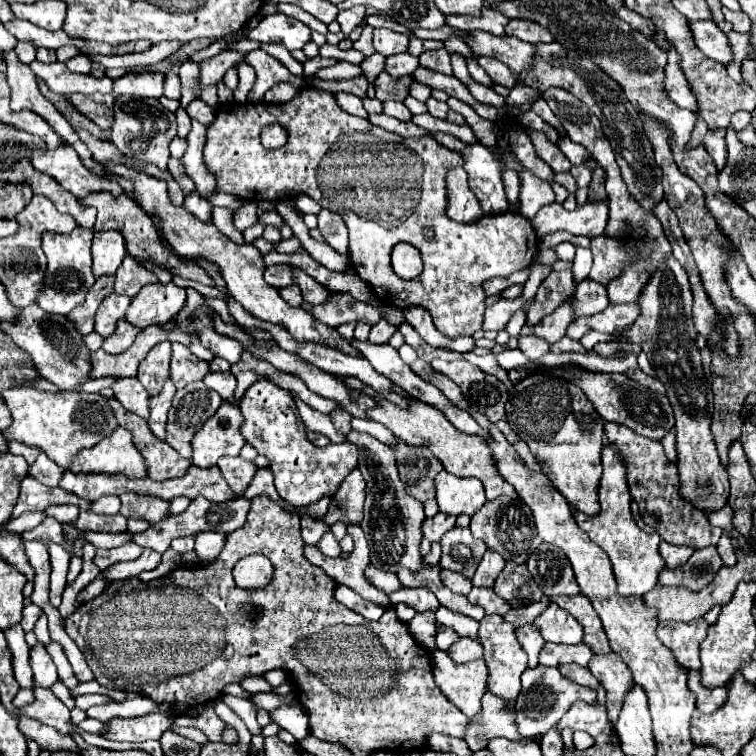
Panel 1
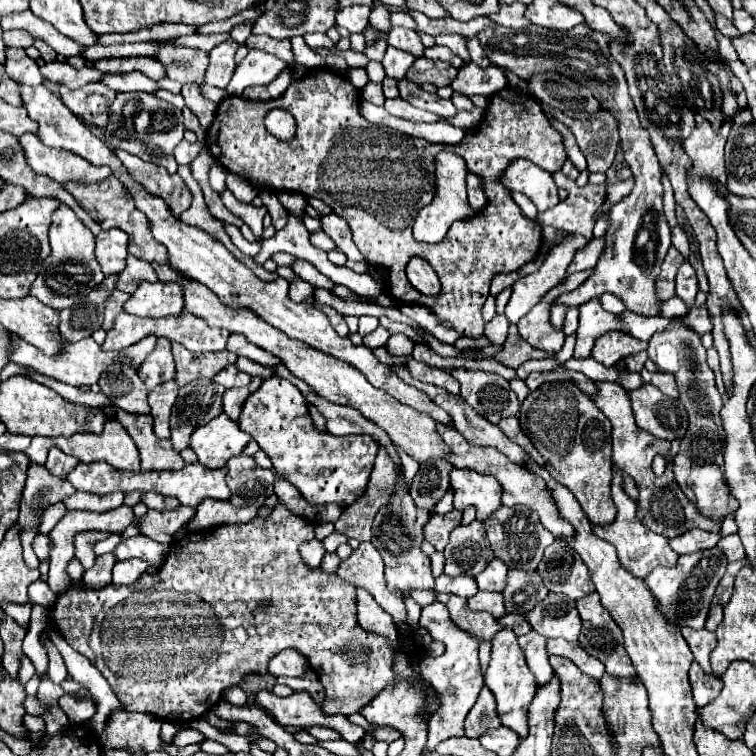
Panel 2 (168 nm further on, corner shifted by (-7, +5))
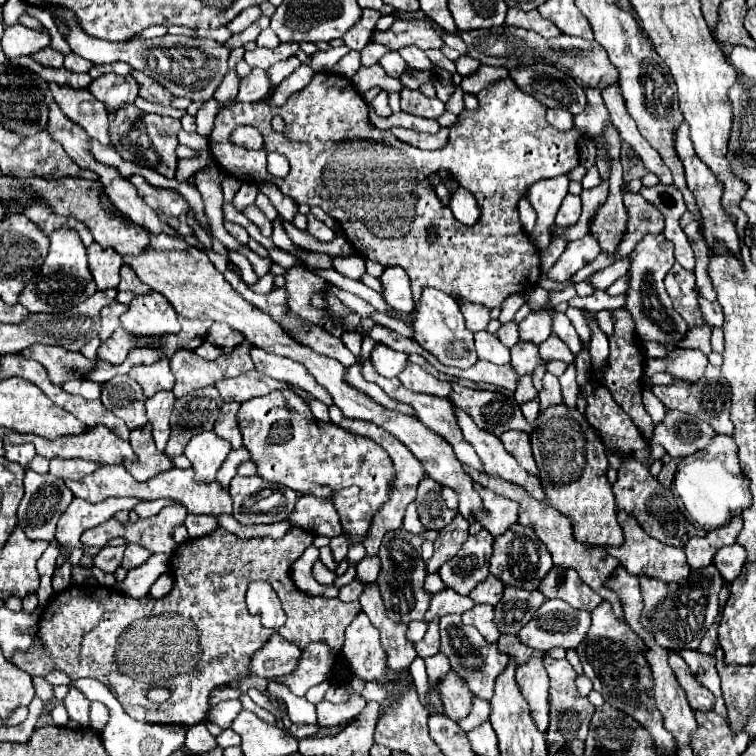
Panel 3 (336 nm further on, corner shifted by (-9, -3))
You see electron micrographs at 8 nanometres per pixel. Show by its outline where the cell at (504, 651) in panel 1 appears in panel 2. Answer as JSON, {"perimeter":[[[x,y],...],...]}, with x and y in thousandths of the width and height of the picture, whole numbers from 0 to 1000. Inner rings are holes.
{"perimeter":[[[667,831],[661,839],[651,847],[651,870],[643,886],[643,907],[651,913],[656,923],[656,939],[664,960],[680,966],[688,974],[688,981],[698,974],[698,934],[709,918],[709,899],[698,881],[693,878],[693,862],[688,862],[683,839],[672,831]]]}

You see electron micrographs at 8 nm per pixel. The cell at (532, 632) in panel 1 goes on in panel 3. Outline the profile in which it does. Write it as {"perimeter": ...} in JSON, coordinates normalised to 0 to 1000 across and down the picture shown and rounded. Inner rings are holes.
{"perimeter":[[[701,870],[696,878],[688,878],[683,886],[683,899],[688,905],[693,923],[701,931],[706,958],[712,960],[714,968],[722,968],[725,950],[728,950],[728,937],[725,937],[728,897],[722,894],[717,870]]]}

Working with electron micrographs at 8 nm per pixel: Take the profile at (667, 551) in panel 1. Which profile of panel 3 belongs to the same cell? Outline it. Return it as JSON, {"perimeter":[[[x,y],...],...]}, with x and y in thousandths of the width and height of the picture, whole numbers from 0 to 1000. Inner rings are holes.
{"perimeter":[[[974,683],[971,688],[966,688],[966,693],[958,693],[955,698],[937,704],[931,712],[913,712],[905,720],[905,730],[907,730],[913,751],[939,749],[950,725],[974,717],[979,698],[981,698],[981,685]]]}

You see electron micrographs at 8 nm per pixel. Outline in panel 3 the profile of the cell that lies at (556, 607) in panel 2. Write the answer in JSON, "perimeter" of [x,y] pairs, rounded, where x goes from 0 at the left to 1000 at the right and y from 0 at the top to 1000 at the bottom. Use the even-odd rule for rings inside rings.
{"perimeter":[[[722,794],[685,844],[712,860],[762,857],[780,831],[780,810],[754,804],[743,794]]]}

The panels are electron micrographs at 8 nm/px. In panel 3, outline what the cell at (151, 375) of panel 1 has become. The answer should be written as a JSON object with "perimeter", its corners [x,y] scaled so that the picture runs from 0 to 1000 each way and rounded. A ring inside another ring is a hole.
{"perimeter":[[[214,471],[204,481],[196,484],[177,484],[169,495],[175,503],[180,503],[193,524],[204,524],[212,516],[228,516],[230,513],[230,495],[225,489],[225,474]]]}

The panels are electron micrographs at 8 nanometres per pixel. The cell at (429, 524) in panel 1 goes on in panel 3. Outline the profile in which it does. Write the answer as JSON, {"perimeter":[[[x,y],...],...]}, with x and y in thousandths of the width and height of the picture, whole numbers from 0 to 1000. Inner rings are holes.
{"perimeter":[[[603,680],[603,685],[579,704],[579,712],[574,714],[574,735],[563,746],[563,757],[577,757],[590,741],[595,741],[606,725],[619,712],[619,693],[611,680]]]}

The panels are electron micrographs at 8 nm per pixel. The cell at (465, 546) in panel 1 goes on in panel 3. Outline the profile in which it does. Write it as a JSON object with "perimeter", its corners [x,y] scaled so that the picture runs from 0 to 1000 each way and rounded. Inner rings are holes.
{"perimeter":[[[635,701],[611,720],[606,735],[582,749],[579,759],[593,778],[603,780],[606,786],[619,786],[630,772],[635,772],[648,759],[646,757],[648,730],[651,730],[651,706]]]}

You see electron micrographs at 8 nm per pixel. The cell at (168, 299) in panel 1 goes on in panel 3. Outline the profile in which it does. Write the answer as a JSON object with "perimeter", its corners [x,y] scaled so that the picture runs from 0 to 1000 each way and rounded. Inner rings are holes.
{"perimeter":[[[212,386],[180,392],[159,423],[161,431],[177,444],[217,444],[238,439],[235,415]]]}

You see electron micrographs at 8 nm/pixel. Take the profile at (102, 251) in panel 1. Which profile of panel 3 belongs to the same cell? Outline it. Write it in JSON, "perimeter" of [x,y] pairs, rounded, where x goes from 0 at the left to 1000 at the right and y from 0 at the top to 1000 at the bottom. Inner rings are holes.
{"perimeter":[[[130,320],[116,325],[116,347],[119,347],[119,360],[130,376],[130,384],[140,381],[153,381],[159,373],[159,352],[161,352],[161,339],[151,333],[148,328],[135,328]]]}

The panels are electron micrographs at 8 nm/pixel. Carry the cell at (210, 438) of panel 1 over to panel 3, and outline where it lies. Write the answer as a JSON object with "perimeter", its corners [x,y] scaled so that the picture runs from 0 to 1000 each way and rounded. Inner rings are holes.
{"perimeter":[[[265,571],[262,577],[254,577],[249,585],[243,603],[254,611],[254,619],[259,624],[262,638],[283,638],[286,624],[304,601],[304,587],[302,582],[294,582],[283,571]]]}

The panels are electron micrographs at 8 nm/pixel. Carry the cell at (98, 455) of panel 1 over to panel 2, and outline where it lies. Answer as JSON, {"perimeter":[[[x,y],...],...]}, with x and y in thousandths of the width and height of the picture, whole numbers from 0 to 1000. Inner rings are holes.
{"perimeter":[[[143,556],[135,574],[98,574],[93,579],[74,577],[69,585],[79,595],[85,593],[87,601],[101,603],[106,611],[138,608],[159,622],[185,622],[180,587],[153,556]]]}

